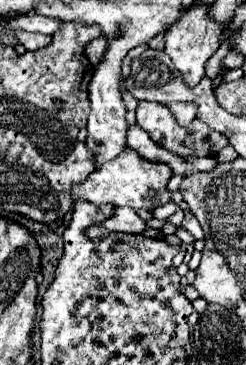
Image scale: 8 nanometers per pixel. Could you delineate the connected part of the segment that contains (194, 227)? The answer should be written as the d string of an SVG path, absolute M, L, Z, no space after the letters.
M186 211L186 217L184 217L184 221L182 221L182 228L192 233L194 239L202 239L202 237L204 237L204 231L202 231L202 227L200 227L200 223L198 223L198 219L194 217L192 211Z

